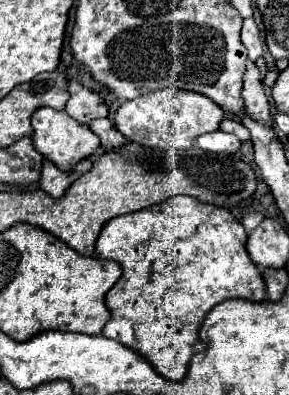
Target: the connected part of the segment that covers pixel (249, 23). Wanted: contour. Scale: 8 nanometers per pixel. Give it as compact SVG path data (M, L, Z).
M247 18L243 22L243 30L241 30L241 40L245 44L245 48L249 50L249 60L257 60L263 52L263 42L261 42L261 34L259 34L259 28L255 24L253 18Z

